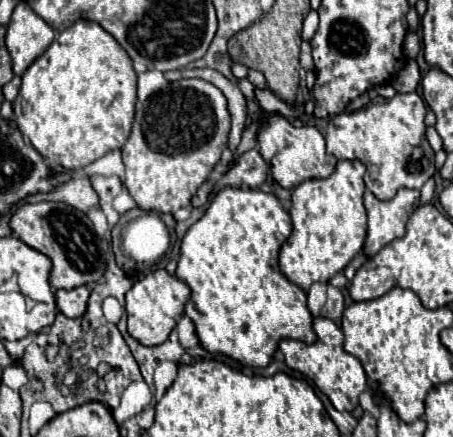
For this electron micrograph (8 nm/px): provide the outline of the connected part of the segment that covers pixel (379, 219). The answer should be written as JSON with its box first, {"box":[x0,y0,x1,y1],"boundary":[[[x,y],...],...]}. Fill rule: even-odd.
{"box":[363,189,419,255],"boundary":[[[399,189],[393,199],[381,201],[369,193],[369,205],[365,205],[369,215],[367,241],[363,247],[365,255],[375,255],[381,247],[405,235],[405,223],[419,205],[419,191]]]}

